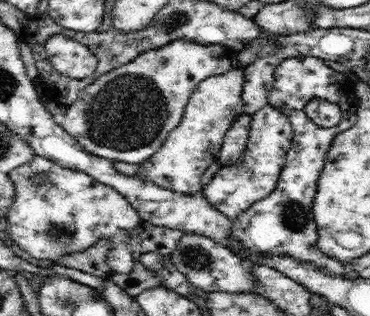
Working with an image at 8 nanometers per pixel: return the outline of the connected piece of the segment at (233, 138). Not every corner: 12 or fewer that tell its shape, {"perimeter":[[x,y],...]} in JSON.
{"perimeter":[[242,113],[225,133],[218,161],[241,160],[252,118]]}

